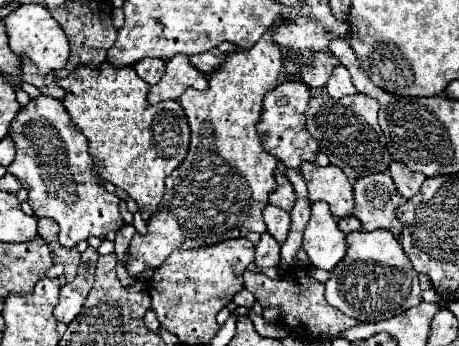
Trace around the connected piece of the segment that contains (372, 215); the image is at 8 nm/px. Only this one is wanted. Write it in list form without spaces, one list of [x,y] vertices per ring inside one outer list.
[[[376,173],[360,177],[354,183],[354,211],[362,223],[362,231],[388,229],[394,237],[400,237],[402,223],[396,217],[396,209],[408,199],[400,197],[396,185],[388,173]]]

